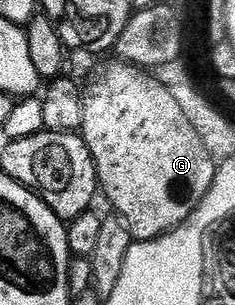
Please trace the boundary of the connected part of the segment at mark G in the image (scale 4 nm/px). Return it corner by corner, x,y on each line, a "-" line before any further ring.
122,61
114,62
115,63
101,64
100,67
88,77
87,87
85,83
85,86
82,88
85,117
83,118
81,134
95,162
102,194
107,196
114,210
118,212
118,214
123,215
125,221
129,221
132,240
142,241
144,239
156,239
157,236
163,235
167,231
172,231
175,227
180,227
180,225
199,208
199,202
209,193
215,181
217,161
209,153
209,149
205,149
205,141
201,141
201,137
197,137
197,129
193,129
193,125
189,125
189,117
185,117
185,113
181,113
181,105
177,105
173,93
169,93
169,89
165,89
165,85
161,85
161,81
155,78
154,74
148,73
144,68
137,67
133,63
124,63

